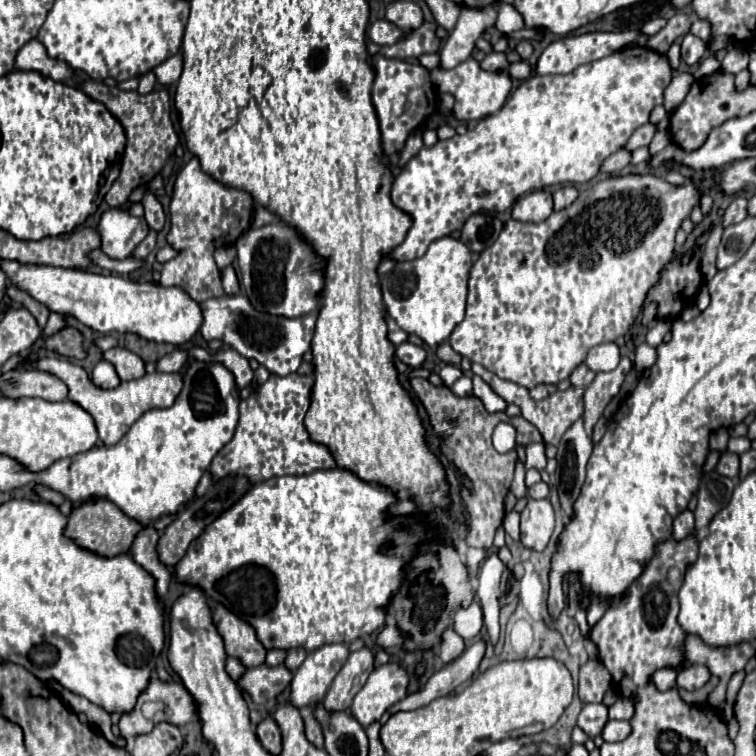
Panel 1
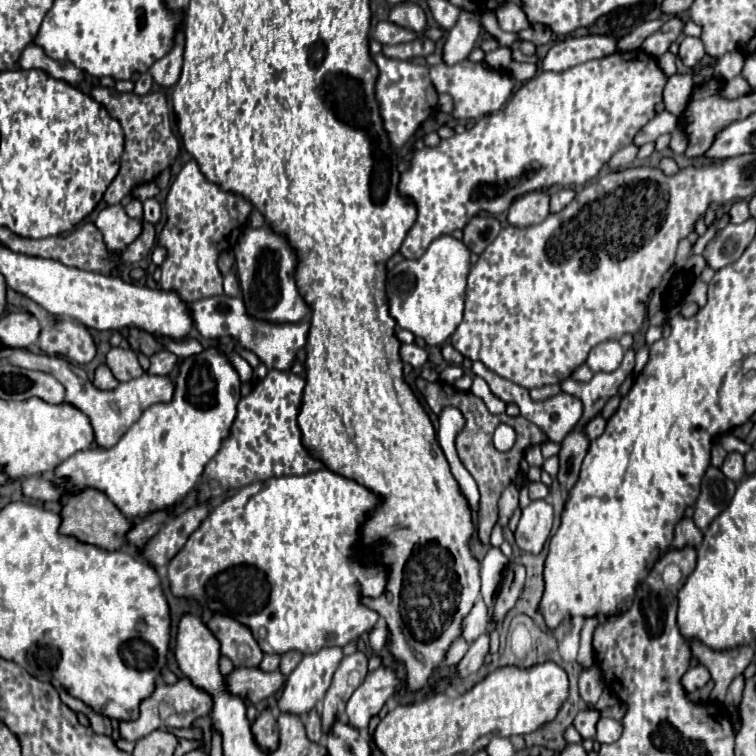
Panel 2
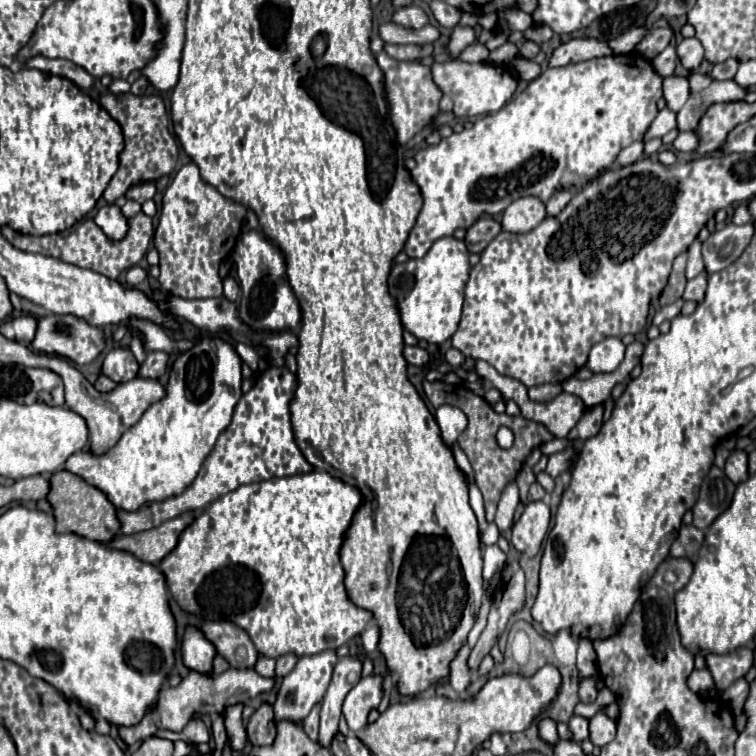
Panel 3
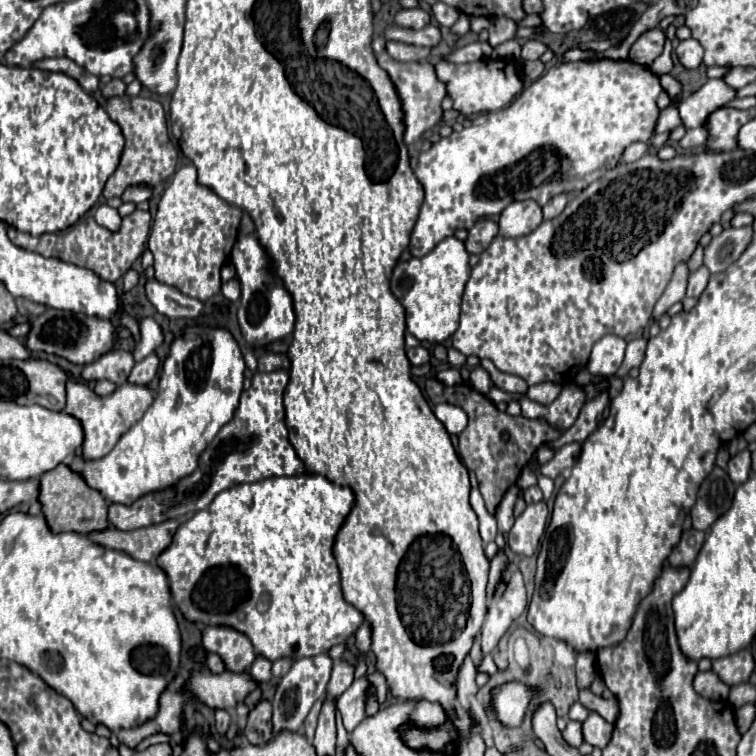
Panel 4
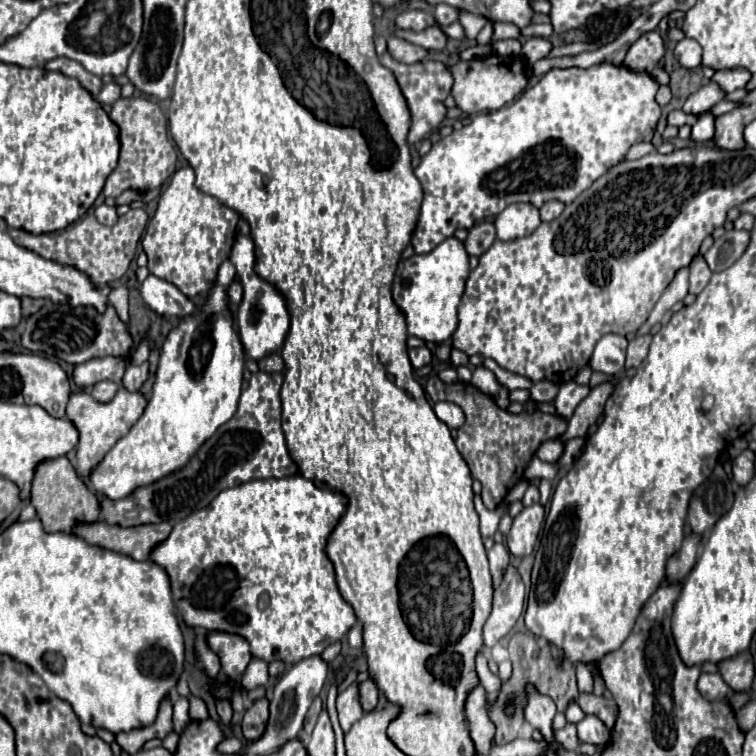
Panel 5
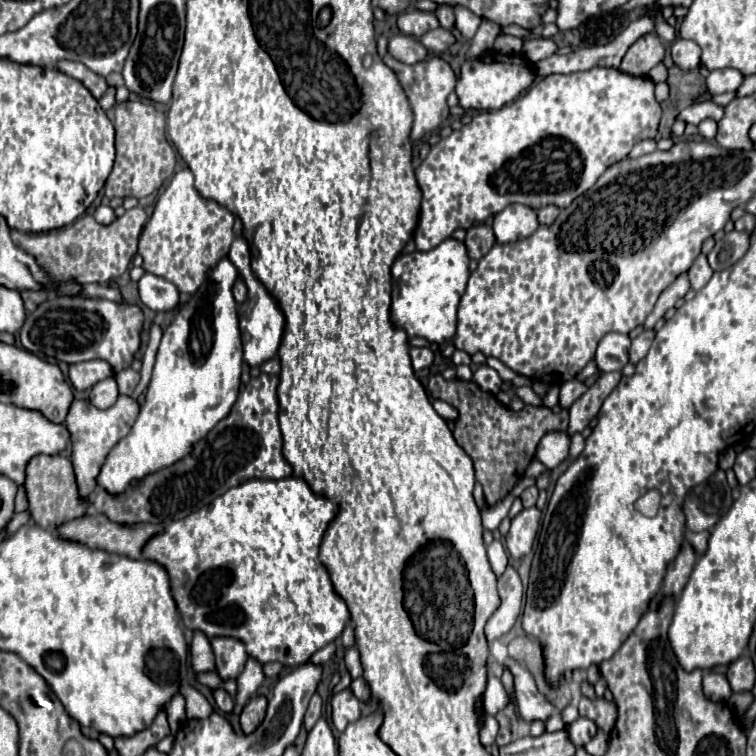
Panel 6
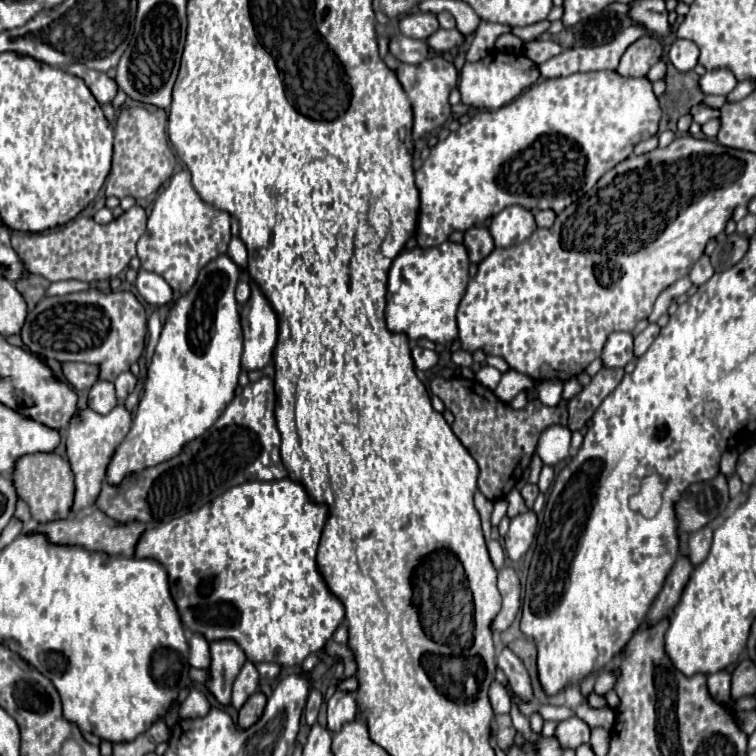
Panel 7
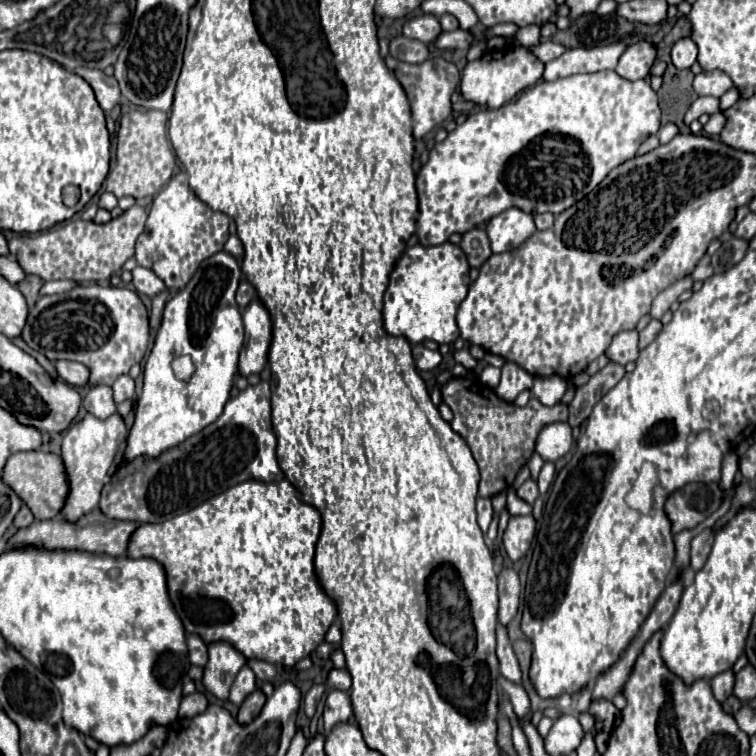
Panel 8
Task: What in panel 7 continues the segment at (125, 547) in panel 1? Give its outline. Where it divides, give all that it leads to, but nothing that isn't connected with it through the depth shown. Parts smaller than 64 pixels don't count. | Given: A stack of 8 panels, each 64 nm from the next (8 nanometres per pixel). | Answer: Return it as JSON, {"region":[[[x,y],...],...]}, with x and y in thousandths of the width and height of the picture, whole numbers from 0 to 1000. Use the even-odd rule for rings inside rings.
{"region":[[[48,598],[26,603],[19,614],[16,638],[24,656],[40,669],[40,680],[50,693],[82,688],[93,680],[93,669],[98,661],[98,630],[93,614],[82,603],[71,598]]]}

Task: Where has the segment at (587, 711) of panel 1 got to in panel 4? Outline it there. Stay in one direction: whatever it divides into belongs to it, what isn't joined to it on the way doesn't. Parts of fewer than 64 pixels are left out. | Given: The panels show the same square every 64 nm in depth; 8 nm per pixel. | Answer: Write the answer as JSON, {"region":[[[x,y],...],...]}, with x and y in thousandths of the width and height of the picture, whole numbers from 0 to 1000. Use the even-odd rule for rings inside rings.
{"region":[[[751,955],[751,960],[743,966],[743,976],[754,984],[754,987],[759,987],[759,989],[765,989],[767,984],[770,984],[770,974],[767,974],[767,955]]]}

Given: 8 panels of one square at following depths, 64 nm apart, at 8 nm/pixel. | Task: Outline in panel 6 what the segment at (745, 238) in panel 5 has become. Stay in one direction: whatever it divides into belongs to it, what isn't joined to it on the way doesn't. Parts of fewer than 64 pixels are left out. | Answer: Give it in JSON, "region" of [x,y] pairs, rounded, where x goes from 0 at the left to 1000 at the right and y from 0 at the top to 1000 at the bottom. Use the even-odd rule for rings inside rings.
{"region":[[[974,304],[963,307],[958,317],[947,320],[944,331],[937,336],[937,347],[942,357],[952,360],[974,349],[987,336],[989,325],[992,325],[992,312],[987,307],[974,307]]]}

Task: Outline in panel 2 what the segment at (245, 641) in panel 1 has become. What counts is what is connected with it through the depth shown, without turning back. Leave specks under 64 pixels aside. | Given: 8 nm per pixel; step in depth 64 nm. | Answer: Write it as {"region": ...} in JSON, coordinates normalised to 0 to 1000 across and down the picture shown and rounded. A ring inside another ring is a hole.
{"region":[[[283,815],[275,825],[278,836],[291,849],[291,862],[302,868],[312,884],[317,881],[341,881],[347,873],[347,862],[328,831],[323,825],[307,820],[304,815]]]}

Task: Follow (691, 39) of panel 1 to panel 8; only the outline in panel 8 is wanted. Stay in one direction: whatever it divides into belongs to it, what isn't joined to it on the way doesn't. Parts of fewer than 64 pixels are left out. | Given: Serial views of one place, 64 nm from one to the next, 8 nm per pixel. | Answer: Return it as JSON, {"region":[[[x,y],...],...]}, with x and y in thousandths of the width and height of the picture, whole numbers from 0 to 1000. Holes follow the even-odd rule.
{"region":[[[902,50],[889,61],[889,82],[894,90],[913,90],[921,82],[923,63],[913,50]]]}

